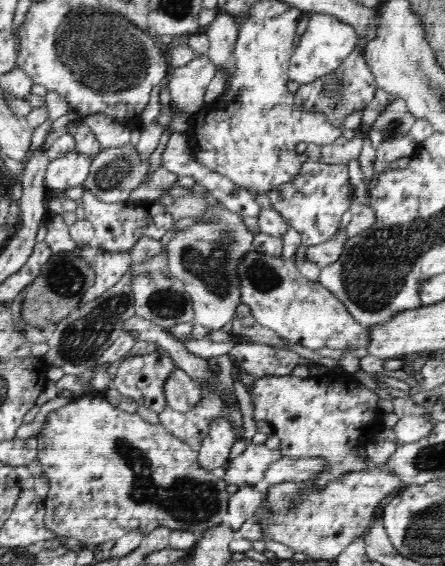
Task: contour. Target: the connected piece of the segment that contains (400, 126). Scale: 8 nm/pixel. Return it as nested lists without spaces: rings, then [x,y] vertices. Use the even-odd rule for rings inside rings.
[[[392,98],[390,101],[391,103],[385,105],[371,127],[362,127],[365,134],[378,132],[382,134],[384,141],[409,134],[417,118],[408,110],[403,100]]]

